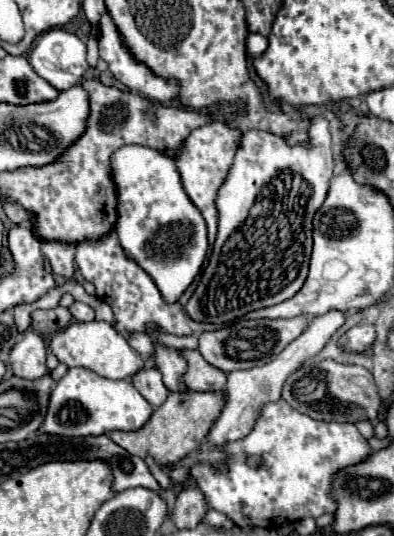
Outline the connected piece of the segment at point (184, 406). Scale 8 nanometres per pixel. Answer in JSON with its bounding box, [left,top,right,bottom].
[109,392,225,468]

